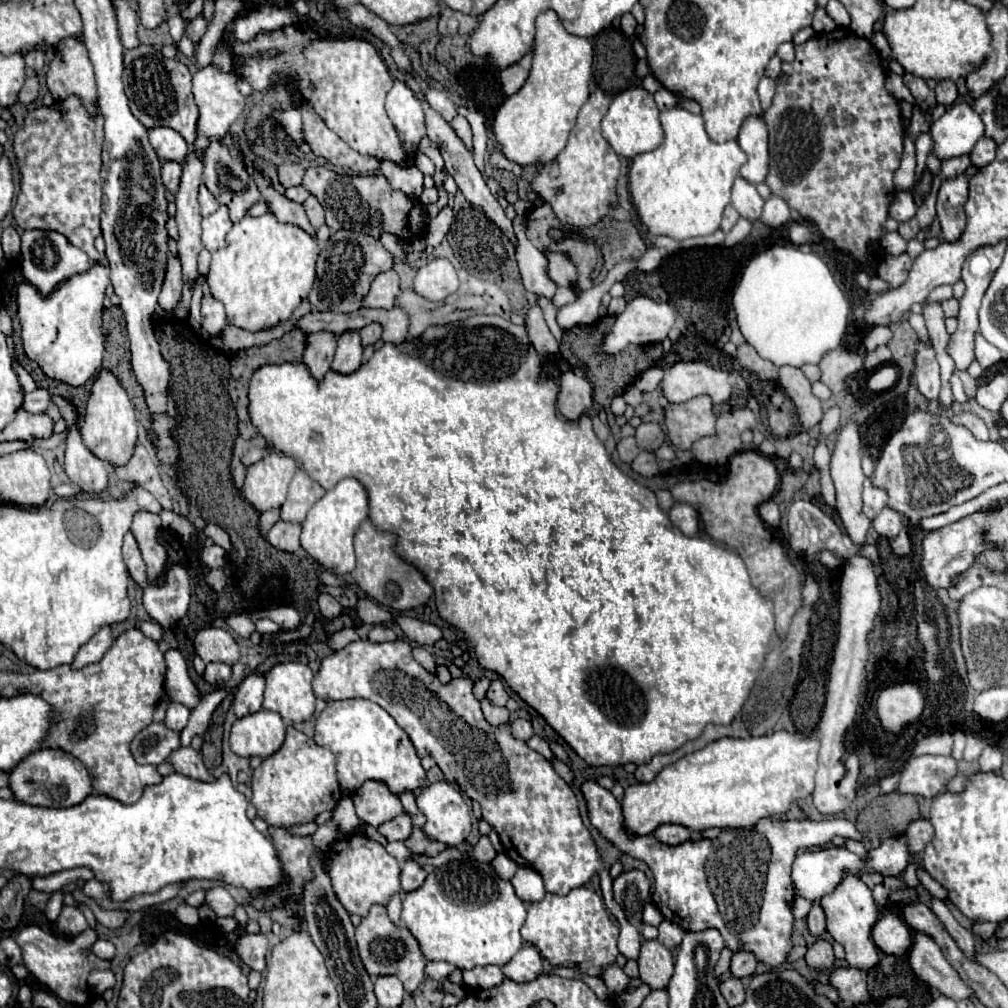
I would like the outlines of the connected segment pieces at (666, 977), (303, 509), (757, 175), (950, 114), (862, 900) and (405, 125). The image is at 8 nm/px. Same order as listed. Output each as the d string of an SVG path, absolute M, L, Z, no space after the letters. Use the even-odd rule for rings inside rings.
M645 940L637 958L641 982L655 988L665 988L673 974L673 956L659 940Z
M303 466L297 468L291 486L289 486L289 496L285 504L281 506L281 520L291 520L291 522L303 522L309 508L325 494L325 488L315 482Z
M749 118L743 122L737 136L741 150L747 154L747 164L741 168L741 176L751 184L765 182L769 174L769 150L767 150L767 128L761 118Z
M957 102L929 128L933 140L933 154L939 160L969 154L983 138L983 122L967 102Z
M847 876L847 880L843 880L843 884L839 884L839 888L831 892L831 896L823 896L821 906L827 916L827 932L845 948L845 960L849 962L849 966L857 970L873 970L875 966L879 966L881 958L871 938L879 910L871 898L871 890L857 876Z
M395 80L395 86L387 94L385 108L399 134L403 150L415 158L419 152L419 142L425 138L425 116L419 100L401 80Z

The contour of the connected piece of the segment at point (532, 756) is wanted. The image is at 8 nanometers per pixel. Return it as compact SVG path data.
M369 640L351 642L323 658L313 678L313 692L325 702L363 698L387 710L407 732L417 754L435 758L445 778L449 782L455 780L471 800L481 804L483 820L499 832L503 852L519 866L533 868L543 878L547 892L565 896L599 872L605 904L613 916L623 918L623 910L611 894L609 872L581 822L575 794L557 776L549 760L511 736L509 724L489 726L485 722L471 686L473 680L467 678L453 678L443 686L439 678L435 682L425 670L421 676L421 664L413 658L413 648L405 640L383 644L371 644Z

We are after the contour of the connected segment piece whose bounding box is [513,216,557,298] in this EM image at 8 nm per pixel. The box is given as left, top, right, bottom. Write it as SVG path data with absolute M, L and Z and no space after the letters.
M517 216L513 220L513 228L515 228L515 234L519 238L517 262L519 262L519 270L521 270L525 290L533 292L537 296L553 298L557 286L551 280L547 280L547 274L545 274L547 260L545 260L545 256L525 238L525 218Z

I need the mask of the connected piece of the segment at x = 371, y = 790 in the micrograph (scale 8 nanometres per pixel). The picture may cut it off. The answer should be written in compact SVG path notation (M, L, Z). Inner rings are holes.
M367 780L355 792L353 804L355 804L357 816L375 828L387 820L393 820L403 812L399 798L391 796L391 792L387 792L387 786L375 780Z

